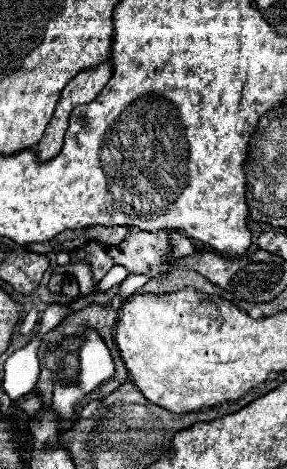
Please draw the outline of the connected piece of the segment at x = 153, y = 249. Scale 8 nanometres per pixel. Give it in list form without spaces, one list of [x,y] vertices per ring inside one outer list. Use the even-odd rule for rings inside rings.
[[[130,232],[120,244],[106,246],[108,256],[116,262],[126,266],[132,274],[148,274],[152,278],[160,278],[162,264],[166,262],[166,248],[168,248],[168,232]]]

